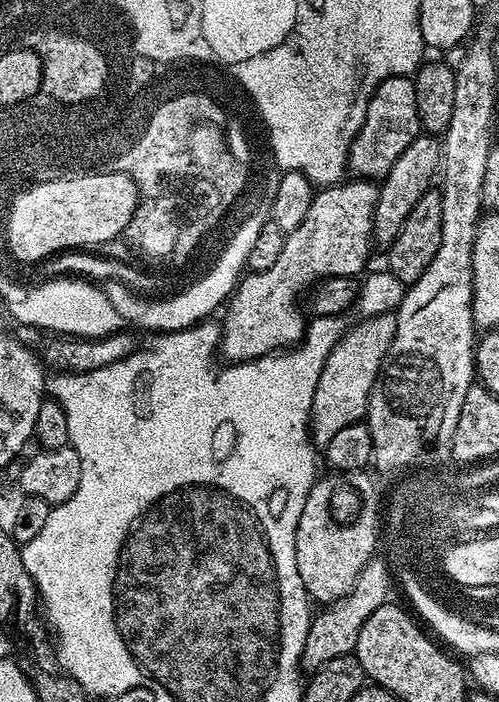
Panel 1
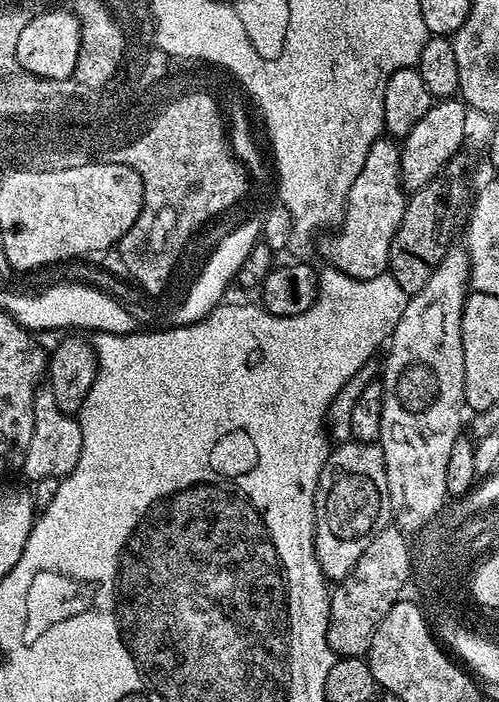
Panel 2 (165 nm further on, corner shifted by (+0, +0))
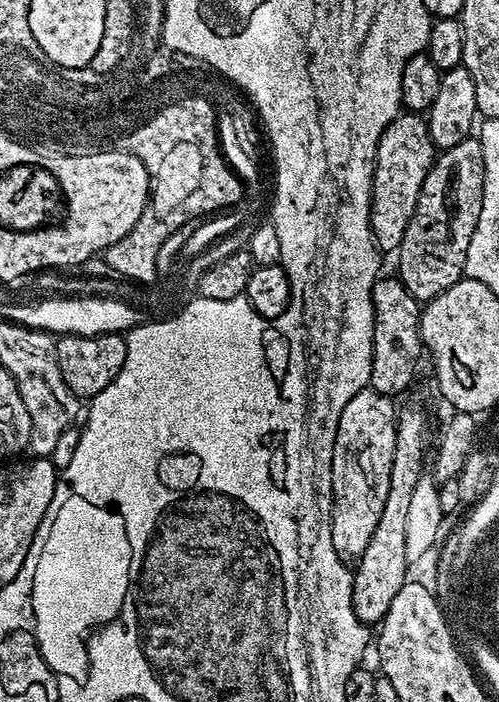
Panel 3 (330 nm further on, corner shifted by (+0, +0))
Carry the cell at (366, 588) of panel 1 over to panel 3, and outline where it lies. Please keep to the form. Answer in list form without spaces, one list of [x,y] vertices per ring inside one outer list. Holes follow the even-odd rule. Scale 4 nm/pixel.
[[[401,407],[398,412],[398,419],[396,421],[396,441],[394,442],[394,462],[390,466],[390,494],[386,494],[386,506],[382,506],[382,518],[378,518],[378,526],[374,530],[374,534],[370,538],[370,542],[366,545],[366,550],[362,550],[360,559],[355,561],[354,571],[352,572],[352,605],[354,606],[354,614],[361,622],[369,626],[379,625],[383,620],[384,615],[390,610],[390,602],[394,602],[394,598],[398,595],[398,590],[402,590],[402,586],[409,579],[408,571],[410,565],[406,558],[405,543],[406,543],[406,522],[408,520],[410,502],[414,495],[414,488],[418,486],[418,482],[426,475],[426,468],[424,468],[424,459],[429,459],[430,450],[428,454],[428,416],[420,408],[404,408]]]

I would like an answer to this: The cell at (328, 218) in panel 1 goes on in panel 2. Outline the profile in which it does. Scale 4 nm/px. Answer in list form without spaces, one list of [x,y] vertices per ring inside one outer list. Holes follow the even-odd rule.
[[[381,138],[370,146],[370,154],[350,186],[344,218],[335,229],[336,237],[325,246],[327,263],[353,276],[356,280],[369,280],[388,272],[390,242],[402,222],[406,192],[400,183],[400,144],[392,138]]]

